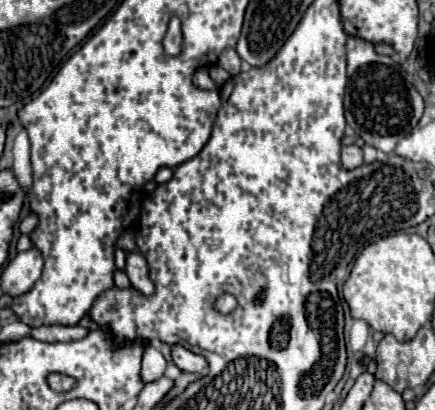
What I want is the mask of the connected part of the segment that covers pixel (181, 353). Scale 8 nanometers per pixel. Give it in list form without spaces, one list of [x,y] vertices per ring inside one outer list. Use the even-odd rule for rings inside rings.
[[[175,346],[171,356],[183,372],[203,372],[207,368],[207,360],[201,354],[195,354],[183,346]]]

